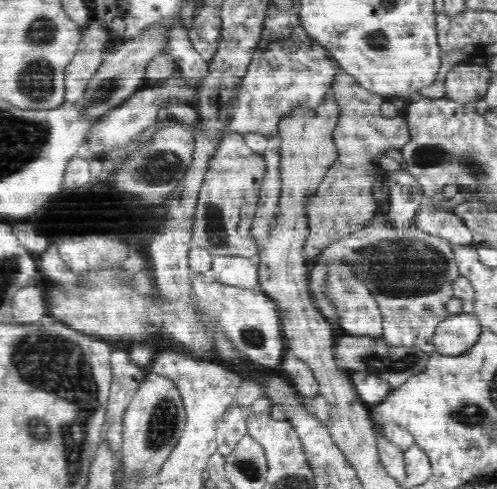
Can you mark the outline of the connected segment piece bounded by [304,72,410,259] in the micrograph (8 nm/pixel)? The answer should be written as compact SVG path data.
M340 72L335 78L332 94L340 107L340 120L333 132L333 139L339 155L307 204L310 234L304 254L312 259L331 244L362 230L368 221L379 214L378 205L370 195L372 177L366 170L377 170L378 162L385 151L391 147L402 148L410 138L410 127L406 118L397 116L396 119L391 119L380 114L380 106L384 102L382 95L362 90L356 79L346 72Z

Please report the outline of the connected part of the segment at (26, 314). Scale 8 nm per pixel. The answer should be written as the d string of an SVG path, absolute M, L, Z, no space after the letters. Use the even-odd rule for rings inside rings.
M26 287L14 296L12 302L12 314L16 324L32 324L40 318L46 318L46 306L44 306L44 292L36 288Z

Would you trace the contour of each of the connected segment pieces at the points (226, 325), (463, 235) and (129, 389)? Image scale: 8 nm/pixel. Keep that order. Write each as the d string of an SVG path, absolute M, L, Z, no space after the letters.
M199 275L193 276L192 286L198 295L199 307L216 318L216 322L224 328L226 335L238 350L244 352L254 362L278 367L278 362L282 362L284 356L286 342L274 301L261 292L257 294L252 289L225 286L218 282L207 283Z
M423 205L415 214L414 221L418 230L456 244L473 244L473 232L464 219L450 211Z
M118 348L111 352L113 381L110 393L110 404L107 409L107 424L109 426L105 438L115 450L123 443L123 416L131 404L140 382L144 380L147 369L140 368L124 357Z

